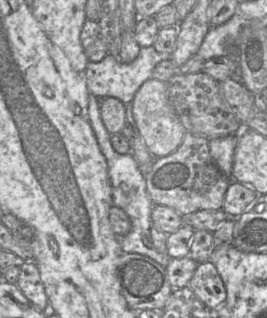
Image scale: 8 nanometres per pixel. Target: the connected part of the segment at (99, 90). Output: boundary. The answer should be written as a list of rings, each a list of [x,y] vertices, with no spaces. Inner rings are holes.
[[[152,45],[141,47],[135,60],[130,63],[123,63],[118,56],[107,55],[99,62],[89,62],[83,72],[87,88],[90,94],[99,99],[115,97],[124,104],[132,103],[134,96],[141,85],[152,78],[152,72],[157,63],[169,59],[170,55],[159,53]]]

